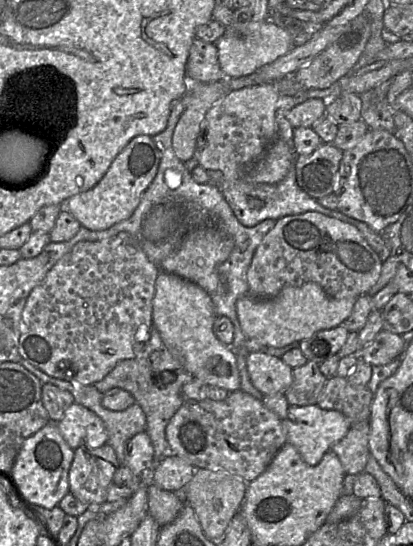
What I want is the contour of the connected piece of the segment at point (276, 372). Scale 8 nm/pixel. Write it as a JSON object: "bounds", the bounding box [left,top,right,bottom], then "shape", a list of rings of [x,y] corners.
{"bounds":[246,352,293,395],"shape":[[[264,352],[250,353],[246,367],[253,386],[264,395],[285,394],[293,380],[289,365]]]}

